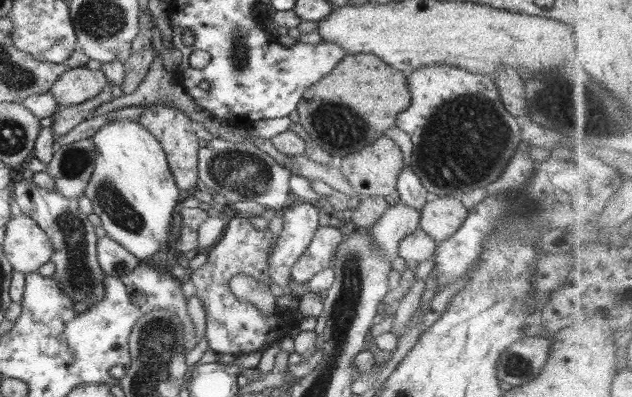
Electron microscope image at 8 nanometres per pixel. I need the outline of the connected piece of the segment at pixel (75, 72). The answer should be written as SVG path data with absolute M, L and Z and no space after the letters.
M80 66L60 74L50 92L58 104L75 105L102 96L107 85L110 81L101 70Z

